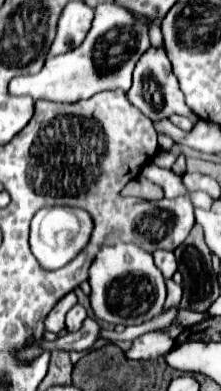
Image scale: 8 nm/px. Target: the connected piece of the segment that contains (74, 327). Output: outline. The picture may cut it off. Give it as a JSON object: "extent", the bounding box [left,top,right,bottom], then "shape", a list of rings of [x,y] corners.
{"extent":[67,305,87,331],"shape":[[[75,305],[69,313],[67,313],[67,331],[79,331],[81,329],[81,323],[83,323],[83,319],[87,317],[87,313],[85,313],[85,309],[81,307],[81,305]]]}

